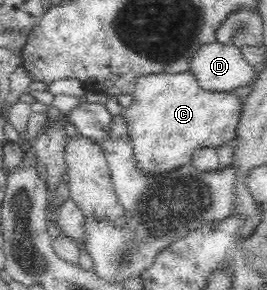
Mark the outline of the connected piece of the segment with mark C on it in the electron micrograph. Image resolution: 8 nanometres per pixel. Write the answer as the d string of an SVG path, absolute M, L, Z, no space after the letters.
M190 70L182 73L162 72L140 76L136 80L132 104L125 116L138 168L152 176L166 174L186 163L191 163L196 149L206 147L218 149L224 144L233 144L237 137L243 101L244 97L240 97L236 89L232 91L204 89L197 81L197 76Z

